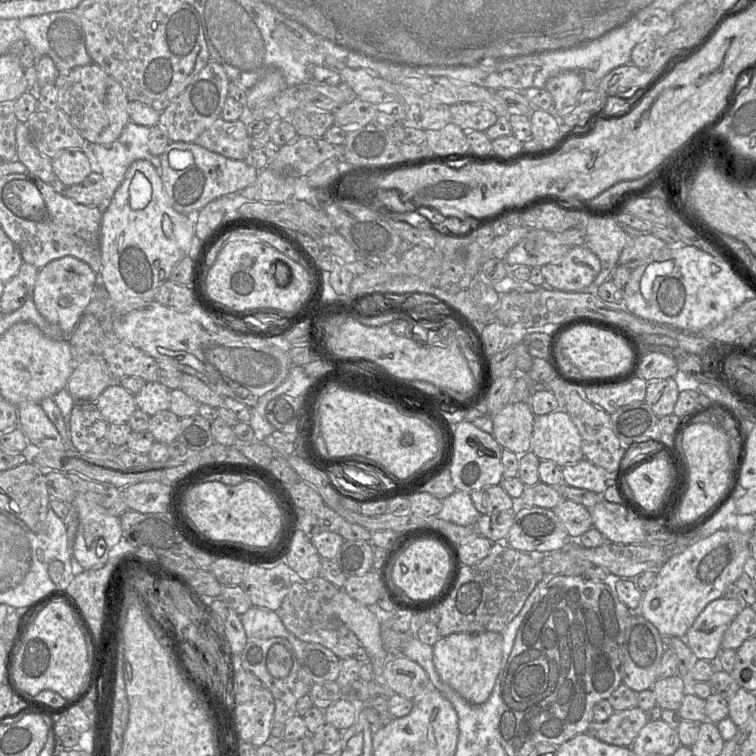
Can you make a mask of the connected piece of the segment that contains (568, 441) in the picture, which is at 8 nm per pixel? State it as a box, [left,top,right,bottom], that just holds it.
[531,409,584,467]

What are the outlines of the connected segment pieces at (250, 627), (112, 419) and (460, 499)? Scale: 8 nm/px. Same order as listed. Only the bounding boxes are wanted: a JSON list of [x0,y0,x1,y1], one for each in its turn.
[[240,606,305,653],[95,382,138,424],[437,489,480,526]]

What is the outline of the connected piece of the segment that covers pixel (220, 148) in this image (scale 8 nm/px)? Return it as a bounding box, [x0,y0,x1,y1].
[195,118,251,160]

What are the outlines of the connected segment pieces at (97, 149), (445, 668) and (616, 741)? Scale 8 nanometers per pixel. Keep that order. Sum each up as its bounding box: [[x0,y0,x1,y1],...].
[[92,121,160,213],[433,632,502,704],[586,706,647,747]]

